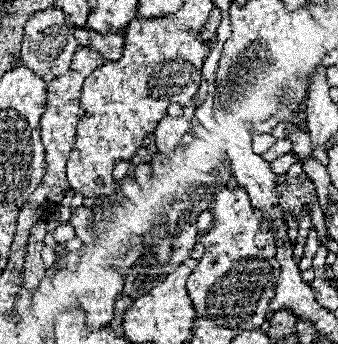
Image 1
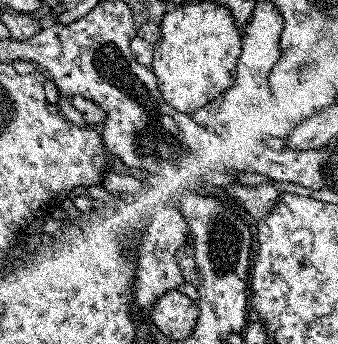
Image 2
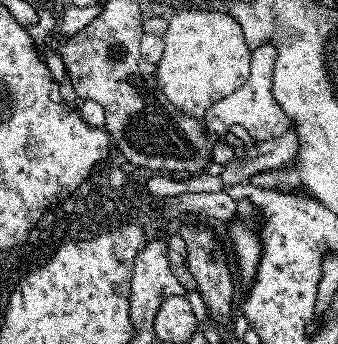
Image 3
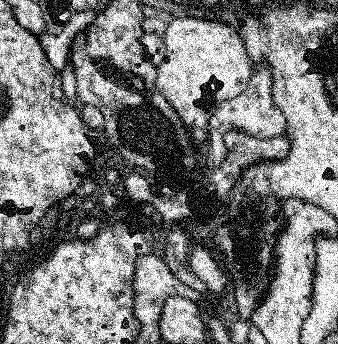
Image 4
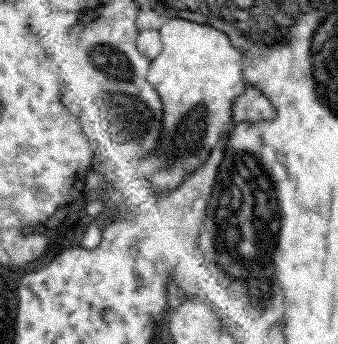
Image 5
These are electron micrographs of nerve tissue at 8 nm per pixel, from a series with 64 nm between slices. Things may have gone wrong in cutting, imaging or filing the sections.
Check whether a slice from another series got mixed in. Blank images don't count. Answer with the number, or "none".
1

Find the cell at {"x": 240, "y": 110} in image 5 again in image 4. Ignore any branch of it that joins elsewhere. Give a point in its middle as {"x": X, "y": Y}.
{"x": 255, "y": 111}

